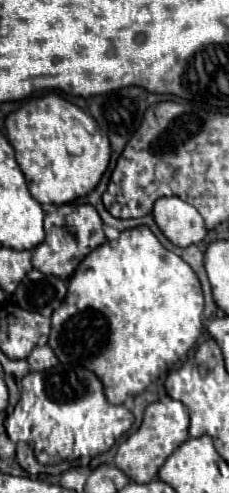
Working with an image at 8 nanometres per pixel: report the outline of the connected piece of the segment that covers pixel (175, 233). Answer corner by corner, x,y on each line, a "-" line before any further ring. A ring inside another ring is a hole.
159,197
153,207
153,219
163,235
177,247
189,247
207,237
199,211
179,197

